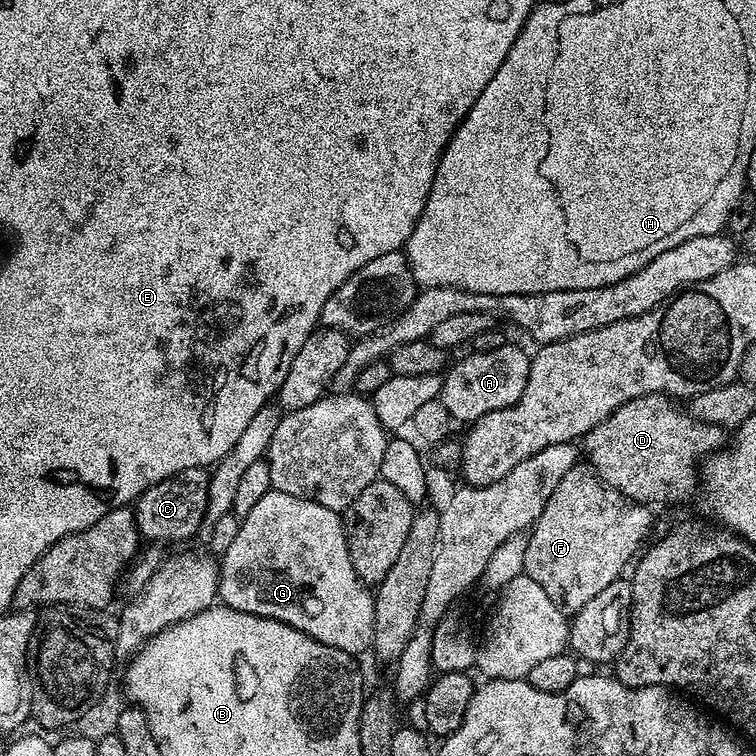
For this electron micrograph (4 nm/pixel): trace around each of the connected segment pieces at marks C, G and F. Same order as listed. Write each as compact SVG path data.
M208 468L182 470L145 490L134 502L136 525L143 539L160 542L156 540L188 540L191 536L195 537L206 514L209 475Z
M270 491L262 494L262 498L254 505L254 510L246 514L240 521L238 536L225 550L218 560L220 566L220 594L219 603L226 608L242 610L246 614L254 614L262 618L274 618L278 622L286 622L286 626L294 626L294 630L302 630L312 640L322 642L334 650L347 652L349 656L359 657L359 652L368 652L372 646L372 631L374 630L374 596L369 585L364 584L358 578L354 570L354 562L350 562L350 550L348 539L344 533L344 521L341 513L334 509L327 509L316 501L307 500L304 497L294 497L292 494Z
M577 462L562 475L553 493L545 499L544 509L527 533L528 545L523 573L538 582L557 607L574 614L579 608L586 606L590 598L602 594L602 590L621 579L619 576L623 574L624 567L626 572L634 557L641 551L640 543L647 538L648 531L652 528L652 512L651 507L637 504L624 493L607 487L587 463Z

